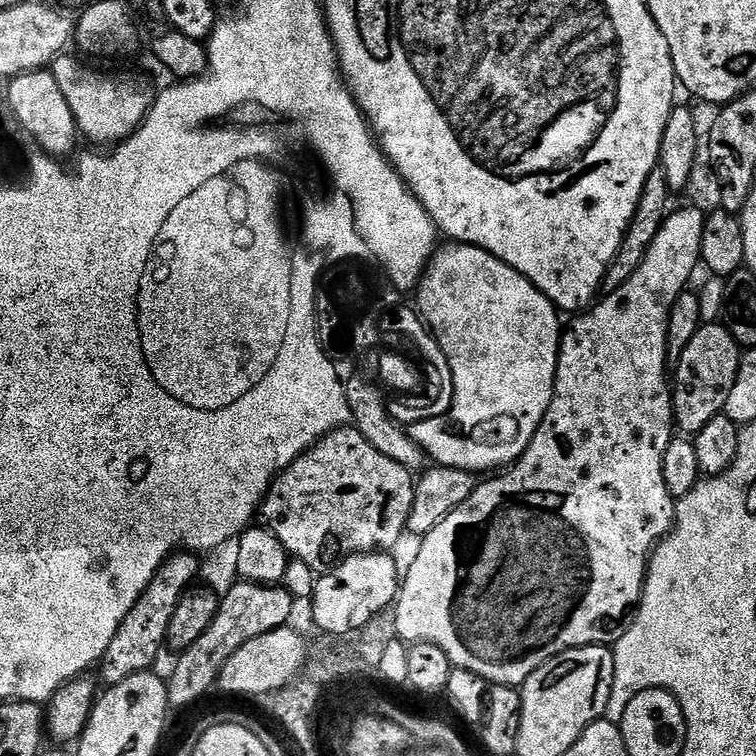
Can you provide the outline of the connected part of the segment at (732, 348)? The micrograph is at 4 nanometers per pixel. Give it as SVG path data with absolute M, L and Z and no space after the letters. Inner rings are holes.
M719 322L701 323L700 328L694 334L694 338L690 338L686 350L682 350L680 359L675 361L674 383L671 385L674 424L679 431L680 428L684 431L681 433L698 433L702 430L702 426L706 426L706 422L710 422L710 418L714 418L723 413L724 407L726 406L726 398L730 394L730 386L738 374L741 351L742 349L737 344L735 338Z

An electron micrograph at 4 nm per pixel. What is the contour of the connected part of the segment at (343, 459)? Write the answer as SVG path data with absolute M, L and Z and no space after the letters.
M354 426L337 428L317 440L308 451L283 469L272 481L262 505L263 523L286 546L289 557L301 560L316 574L340 563L341 559L357 552L384 552L392 550L406 536L414 494L414 476L398 462L378 454Z

